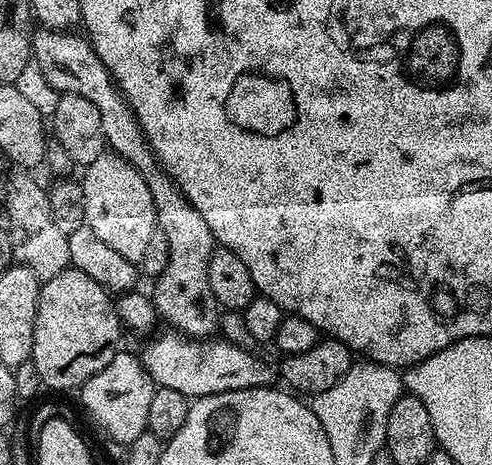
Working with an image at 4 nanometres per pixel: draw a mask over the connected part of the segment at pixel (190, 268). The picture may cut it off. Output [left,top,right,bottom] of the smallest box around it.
[31,28,218,339]

